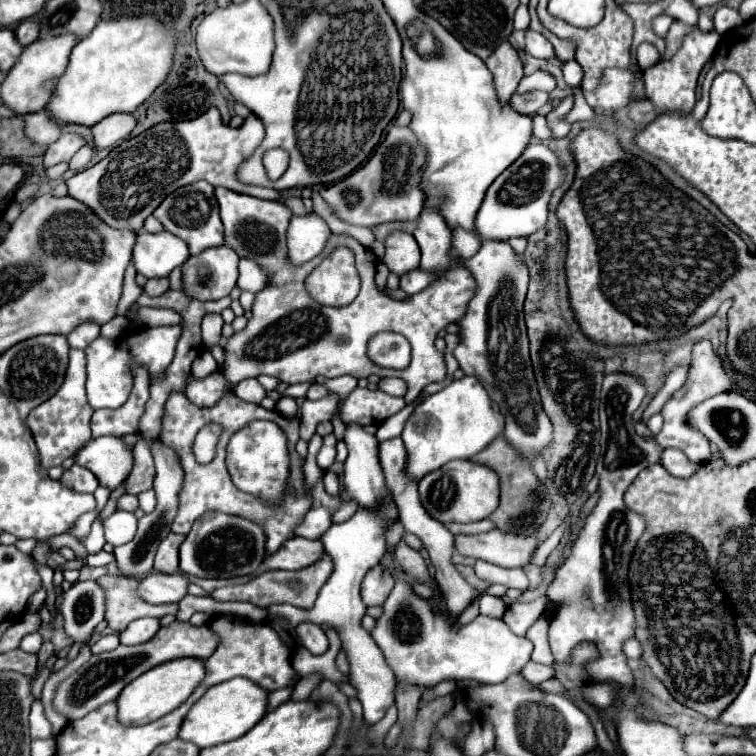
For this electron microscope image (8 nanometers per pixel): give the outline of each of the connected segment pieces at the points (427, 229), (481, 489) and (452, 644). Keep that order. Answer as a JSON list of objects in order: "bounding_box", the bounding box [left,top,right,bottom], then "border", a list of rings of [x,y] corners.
[{"bounding_box":[413,208,453,272],"border":[[[425,208],[421,212],[419,226],[413,236],[421,248],[421,268],[423,270],[437,272],[449,264],[451,260],[449,250],[451,250],[453,234],[437,212]]]},{"bounding_box":[419,460,499,524],"border":[[[455,460],[441,466],[441,470],[435,470],[433,474],[427,474],[425,478],[421,478],[419,496],[427,514],[443,524],[479,522],[489,518],[491,512],[497,508],[499,478],[487,466],[475,464],[471,460]]]},{"bounding_box":[371,582,531,688],"border":[[[397,582],[383,604],[385,614],[371,632],[373,640],[385,654],[387,664],[401,682],[413,682],[421,688],[435,686],[445,678],[477,680],[485,684],[503,682],[507,676],[521,672],[529,662],[531,642],[513,634],[503,620],[477,616],[467,626],[455,628],[449,618],[435,612],[427,600],[415,596],[405,582]]]}]

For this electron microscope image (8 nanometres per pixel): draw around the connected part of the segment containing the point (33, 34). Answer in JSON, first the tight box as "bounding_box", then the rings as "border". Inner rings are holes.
{"bounding_box":[13,20,39,46],"border":[[[31,20],[21,22],[13,32],[15,32],[17,42],[19,42],[21,46],[29,46],[31,42],[35,42],[35,40],[39,38],[39,34],[37,34],[37,24],[31,22]]]}

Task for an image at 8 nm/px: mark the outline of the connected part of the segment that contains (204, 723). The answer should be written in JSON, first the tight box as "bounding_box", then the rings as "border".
{"bounding_box":[179,678,267,748],"border":[[[233,678],[227,682],[215,684],[191,706],[191,710],[187,712],[179,728],[179,738],[199,748],[211,748],[223,742],[237,740],[249,728],[253,728],[255,722],[263,718],[265,706],[267,706],[267,692],[257,684],[249,682],[247,678]]]}

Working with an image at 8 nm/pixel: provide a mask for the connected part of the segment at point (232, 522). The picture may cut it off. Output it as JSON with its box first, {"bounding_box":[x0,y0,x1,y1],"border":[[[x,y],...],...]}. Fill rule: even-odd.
{"bounding_box":[179,512,265,578],"border":[[[205,512],[187,534],[179,550],[179,568],[199,578],[229,578],[259,572],[265,560],[265,530],[261,524],[223,512]]]}

